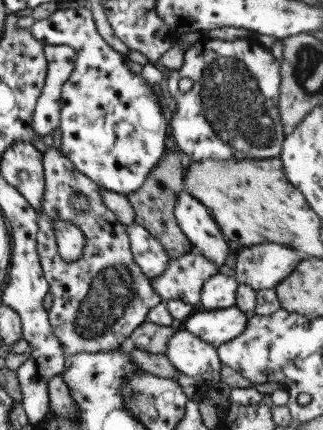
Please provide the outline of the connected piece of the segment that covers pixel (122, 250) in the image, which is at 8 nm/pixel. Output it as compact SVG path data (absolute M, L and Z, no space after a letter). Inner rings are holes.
M49 148L42 154L42 169L44 174L44 191L40 208L35 210L39 224L36 231L36 251L42 268L43 277L51 293L52 301L47 311L48 323L55 338L62 346L64 356L71 356L77 352L105 352L117 349L127 342L128 336L146 320L148 310L160 303L151 288L151 280L145 277L141 269L133 262L128 243L128 236L124 224L103 204L98 188L92 180L82 175L60 152ZM80 192L86 196L86 211L76 211L70 203L70 196ZM51 220L66 220L77 225L85 240L83 254L76 261L67 263L57 254L57 247L53 236Z

